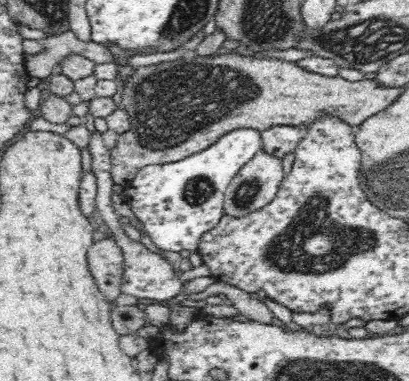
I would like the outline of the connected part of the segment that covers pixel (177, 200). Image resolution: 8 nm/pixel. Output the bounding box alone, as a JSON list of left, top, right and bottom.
[119,128,261,252]

